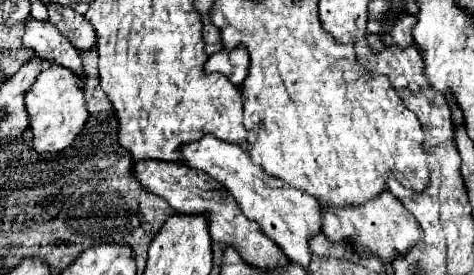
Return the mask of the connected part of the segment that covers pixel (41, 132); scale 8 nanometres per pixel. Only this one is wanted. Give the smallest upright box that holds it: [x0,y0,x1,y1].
[26,65,88,153]

